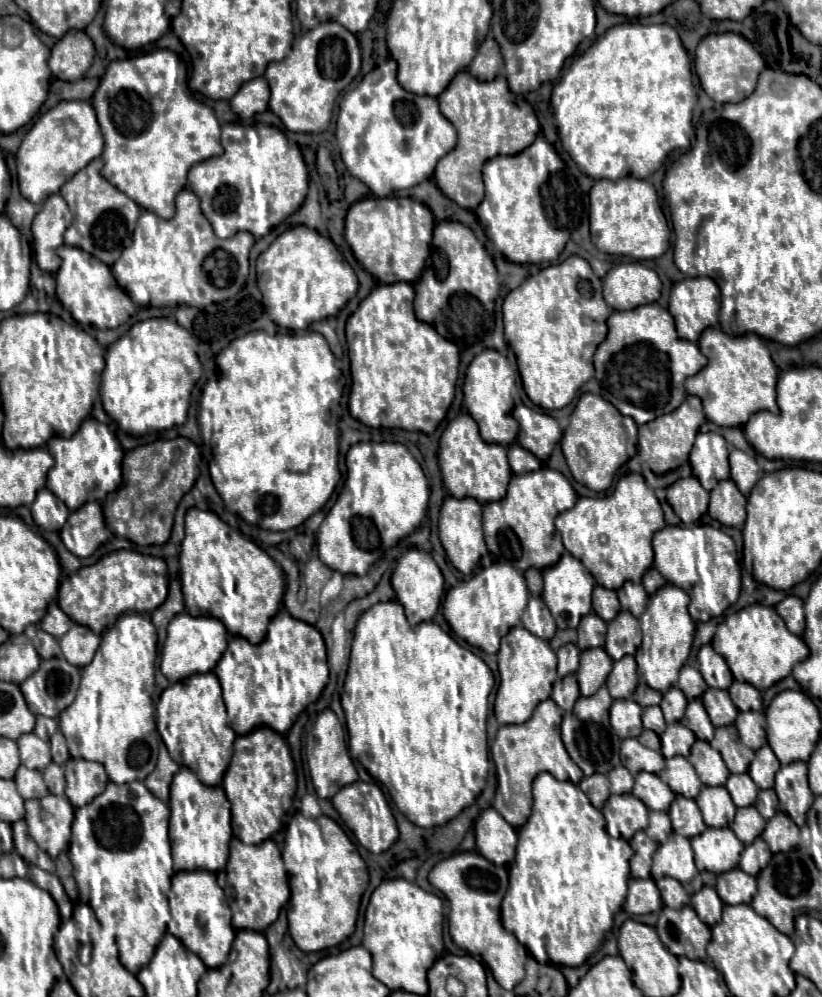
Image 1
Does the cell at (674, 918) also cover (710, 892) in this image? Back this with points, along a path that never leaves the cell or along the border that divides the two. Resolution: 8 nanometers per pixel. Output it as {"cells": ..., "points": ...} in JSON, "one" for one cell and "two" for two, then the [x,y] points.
{"cells":"two","points":[[690,904],[692,906],[692,909],[696,910],[698,917],[711,928]]}

